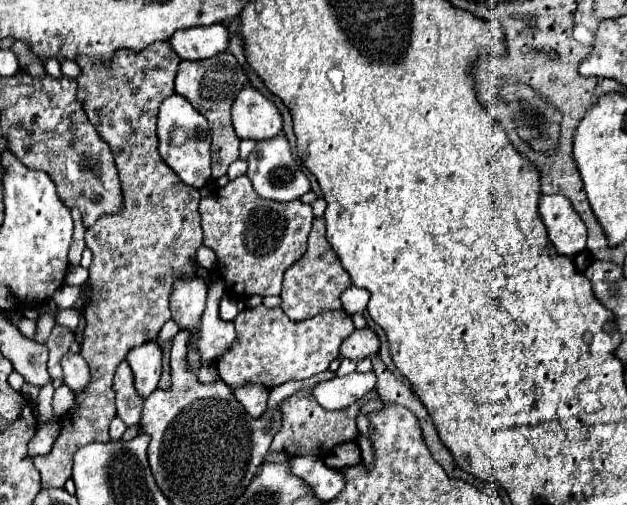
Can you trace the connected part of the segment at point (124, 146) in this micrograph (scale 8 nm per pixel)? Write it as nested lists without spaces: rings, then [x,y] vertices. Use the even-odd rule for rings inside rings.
[[[152,43],[146,49],[138,51],[116,51],[114,61],[106,67],[98,63],[90,63],[86,55],[78,59],[80,75],[76,77],[78,91],[76,99],[82,103],[90,123],[98,129],[102,139],[110,145],[116,167],[122,181],[124,193],[124,209],[116,215],[100,217],[88,231],[86,231],[86,245],[92,251],[92,265],[90,265],[90,303],[84,309],[86,331],[80,355],[86,359],[90,367],[90,387],[86,391],[76,393],[72,409],[62,415],[62,429],[56,437],[50,453],[42,457],[34,457],[34,467],[42,475],[42,489],[50,487],[64,487],[64,483],[72,475],[72,459],[74,453],[88,443],[108,443],[108,427],[110,421],[116,417],[114,407],[114,389],[112,377],[118,363],[126,357],[126,351],[138,347],[150,339],[156,339],[162,325],[172,317],[170,315],[170,287],[178,275],[196,275],[196,251],[202,245],[202,227],[200,227],[200,193],[194,187],[186,187],[174,175],[174,171],[162,161],[158,155],[158,135],[156,135],[156,117],[162,101],[174,93],[174,79],[178,71],[178,55],[170,51],[170,43]]]

